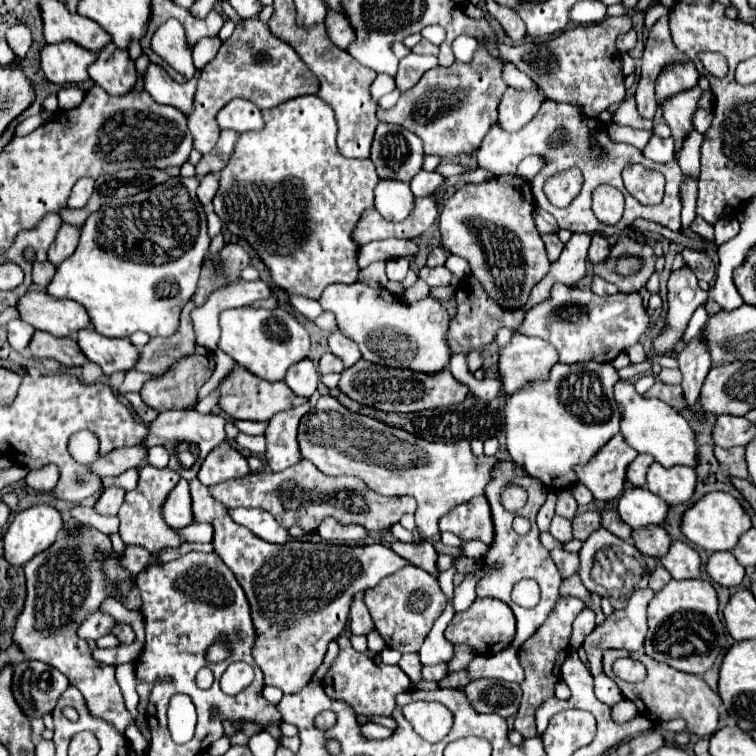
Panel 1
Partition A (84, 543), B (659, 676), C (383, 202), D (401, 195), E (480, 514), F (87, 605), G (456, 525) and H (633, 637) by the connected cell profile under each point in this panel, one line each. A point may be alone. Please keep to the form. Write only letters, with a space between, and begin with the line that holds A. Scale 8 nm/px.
A F
B
C D
E G
H

